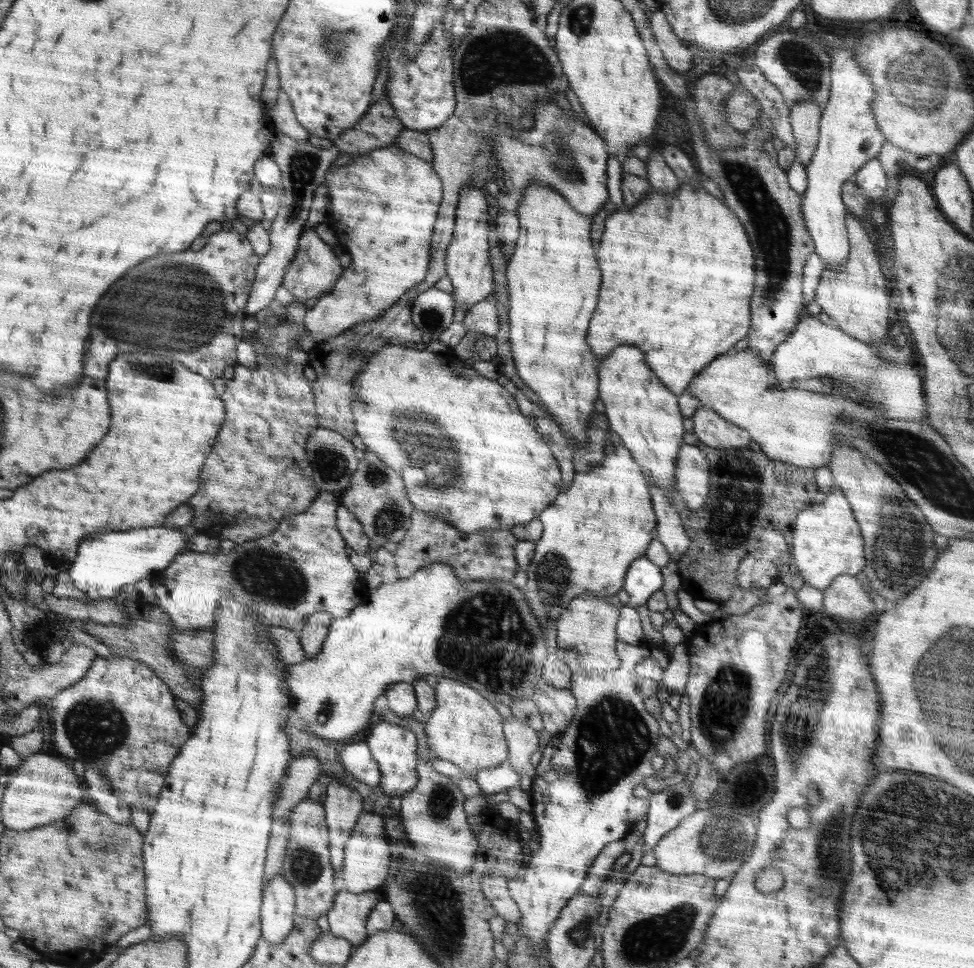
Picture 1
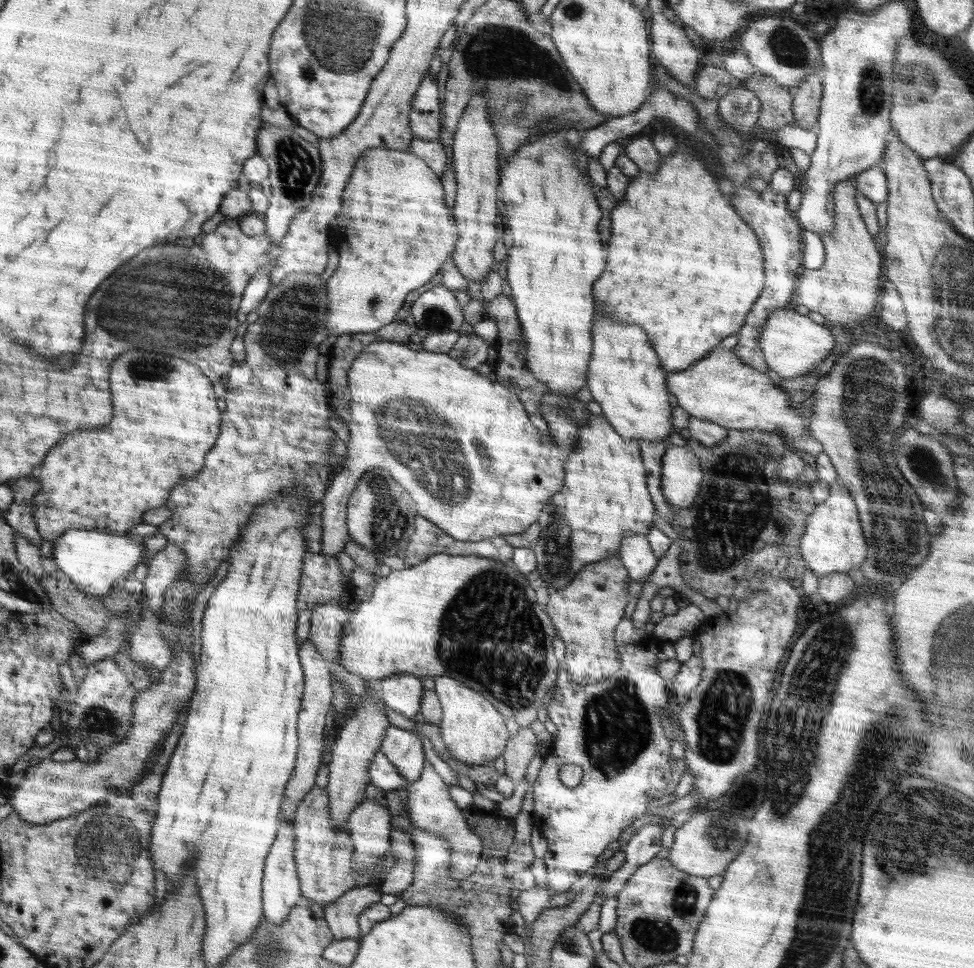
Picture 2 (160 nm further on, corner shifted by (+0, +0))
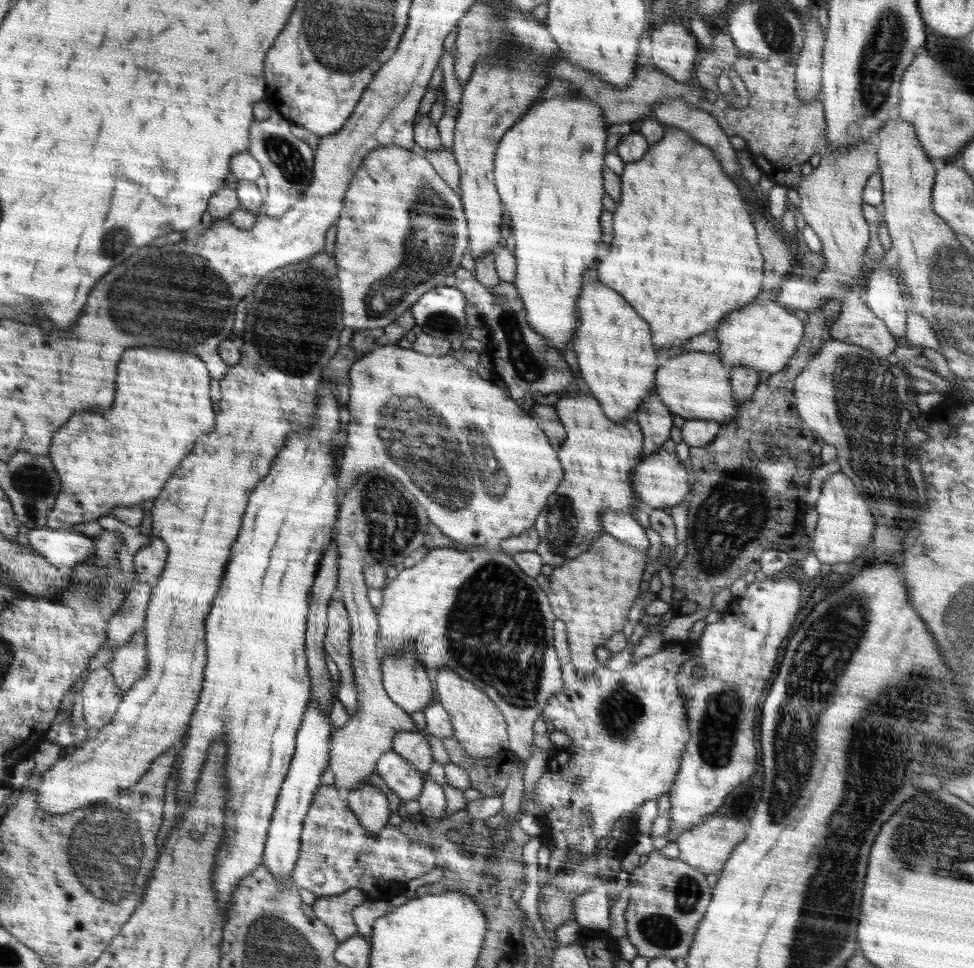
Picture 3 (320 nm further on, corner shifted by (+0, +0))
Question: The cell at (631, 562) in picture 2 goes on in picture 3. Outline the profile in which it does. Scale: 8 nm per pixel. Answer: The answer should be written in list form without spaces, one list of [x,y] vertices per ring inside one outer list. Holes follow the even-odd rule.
[[[603,510],[600,515],[603,530],[615,536],[620,542],[626,542],[638,552],[647,553],[650,542],[646,537],[645,528],[634,519],[630,513],[613,510]]]

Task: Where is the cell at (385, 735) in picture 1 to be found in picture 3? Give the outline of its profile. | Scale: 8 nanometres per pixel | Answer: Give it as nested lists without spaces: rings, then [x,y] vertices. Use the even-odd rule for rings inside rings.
[[[404,731],[396,734],[392,740],[392,752],[402,756],[420,774],[428,774],[430,765],[434,762],[430,742],[418,731]]]

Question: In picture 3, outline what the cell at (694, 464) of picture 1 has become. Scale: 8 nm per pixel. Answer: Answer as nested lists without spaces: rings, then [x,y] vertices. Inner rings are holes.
[[[661,448],[656,453],[647,457],[633,468],[631,474],[631,487],[640,506],[646,509],[669,509],[676,506],[685,499],[685,496],[692,492],[689,487],[689,467],[686,463],[680,463],[675,453],[670,453]]]

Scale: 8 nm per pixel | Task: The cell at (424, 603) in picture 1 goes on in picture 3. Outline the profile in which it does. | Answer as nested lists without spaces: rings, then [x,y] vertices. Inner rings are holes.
[[[483,547],[467,548],[466,550],[454,550],[454,548],[434,548],[430,550],[423,560],[418,561],[414,566],[405,568],[398,573],[396,578],[388,580],[382,589],[382,607],[375,608],[379,622],[380,653],[399,653],[402,650],[412,649],[417,659],[426,668],[440,670],[442,667],[452,668],[456,674],[460,674],[464,680],[474,683],[480,690],[483,690],[492,702],[500,709],[507,722],[507,734],[509,735],[509,750],[514,756],[527,762],[530,759],[530,746],[534,746],[533,730],[534,722],[542,718],[543,708],[547,705],[548,699],[559,692],[562,692],[563,678],[560,668],[560,661],[555,651],[553,641],[553,626],[557,619],[549,605],[547,593],[541,589],[538,582],[528,576],[514,562],[513,555],[503,552],[490,552]]]

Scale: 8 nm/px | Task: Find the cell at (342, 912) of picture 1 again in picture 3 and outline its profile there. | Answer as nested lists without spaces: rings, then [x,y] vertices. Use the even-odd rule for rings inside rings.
[[[352,888],[339,895],[317,897],[311,907],[316,918],[328,925],[341,943],[358,934],[353,908],[366,901],[362,891]]]

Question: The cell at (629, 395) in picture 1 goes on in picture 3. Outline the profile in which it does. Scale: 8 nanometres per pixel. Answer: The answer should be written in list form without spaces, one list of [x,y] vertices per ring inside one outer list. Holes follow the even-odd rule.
[[[596,264],[584,274],[580,298],[576,302],[579,321],[574,334],[574,350],[584,382],[598,400],[604,415],[620,421],[636,416],[642,400],[655,388],[656,352],[648,324],[626,300],[598,280]]]

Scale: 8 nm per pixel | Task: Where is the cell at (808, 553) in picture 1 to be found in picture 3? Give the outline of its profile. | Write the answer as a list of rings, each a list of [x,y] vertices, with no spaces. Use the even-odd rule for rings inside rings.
[[[842,472],[828,476],[828,480],[821,486],[820,497],[815,507],[818,523],[814,535],[811,536],[810,547],[821,564],[850,563],[858,555],[866,552],[875,531],[874,516],[870,512],[869,504],[866,504],[864,497],[848,476]]]

